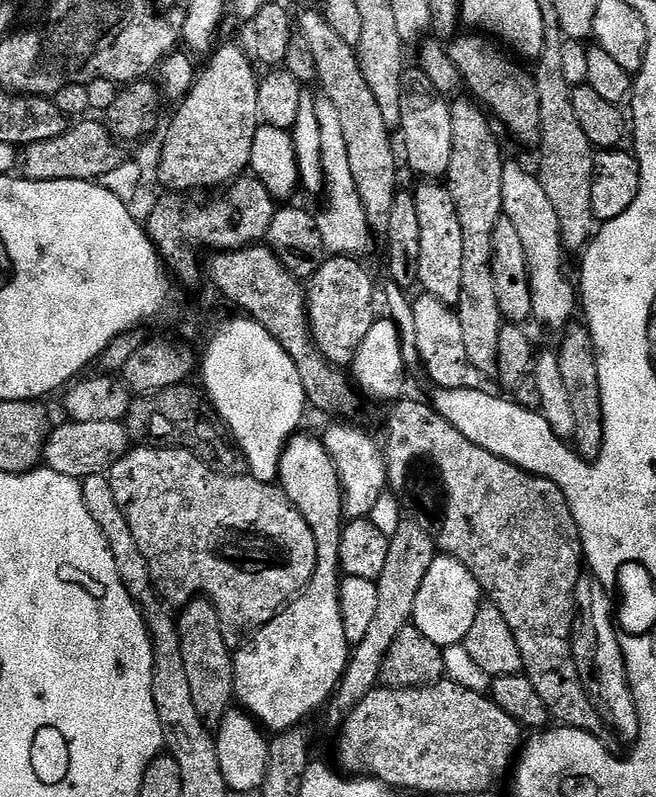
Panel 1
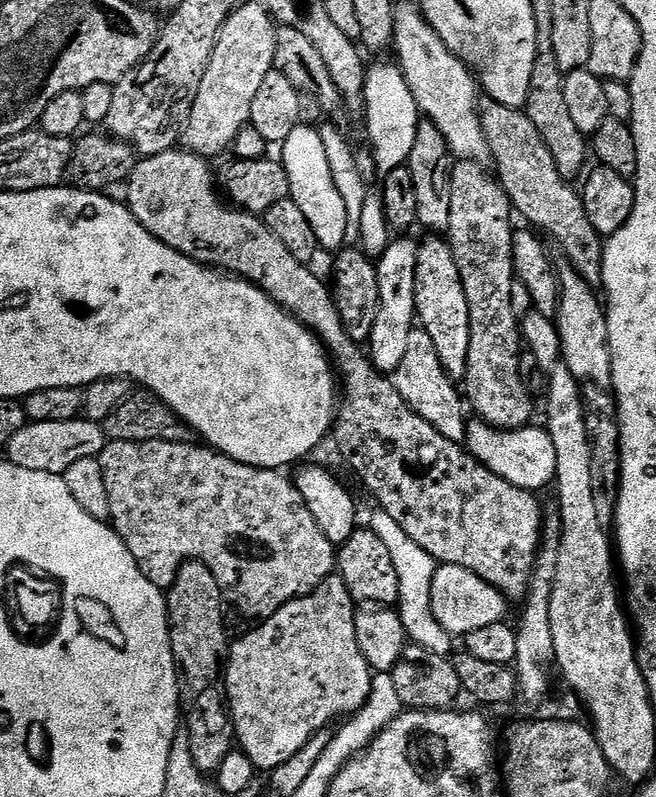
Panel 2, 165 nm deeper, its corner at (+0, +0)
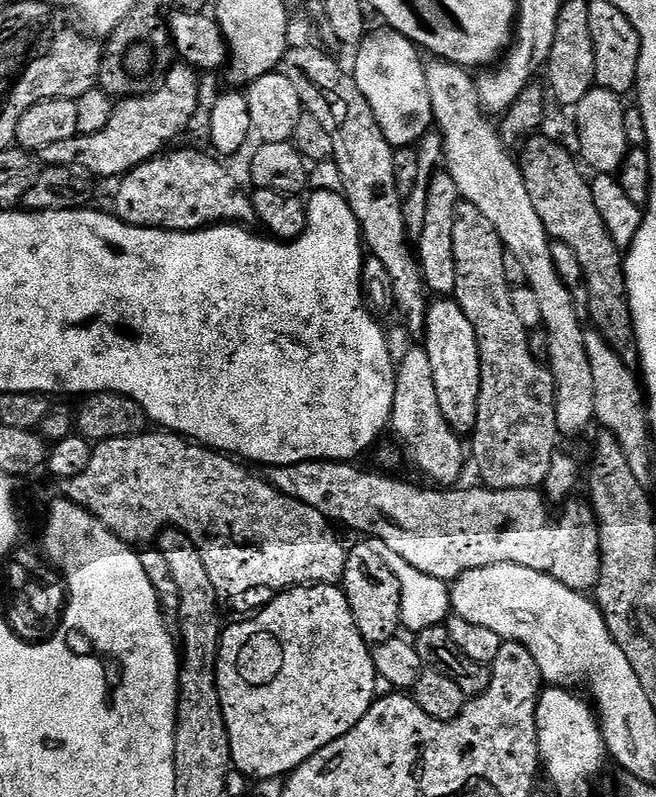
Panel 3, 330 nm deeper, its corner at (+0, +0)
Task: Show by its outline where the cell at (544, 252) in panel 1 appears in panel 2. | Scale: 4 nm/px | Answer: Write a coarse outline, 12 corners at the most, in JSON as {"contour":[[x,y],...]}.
{"contour":[[572,267],[560,278],[560,358],[577,380],[612,382],[608,314]]}

